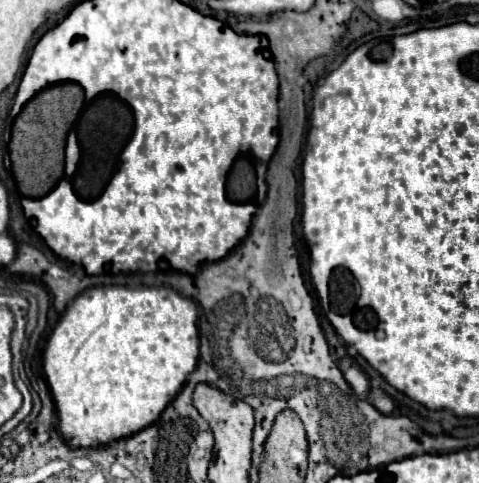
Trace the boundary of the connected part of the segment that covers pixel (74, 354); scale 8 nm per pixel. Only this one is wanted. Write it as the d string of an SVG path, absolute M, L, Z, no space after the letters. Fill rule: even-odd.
M106 285L106 287L90 287L84 293L80 293L64 311L60 323L56 325L46 351L44 351L44 373L46 379L50 383L52 389L52 397L54 397L54 405L56 405L56 413L58 413L58 431L60 435L72 445L72 447L100 447L106 445L110 441L128 437L138 433L140 429L152 425L160 413L166 409L166 405L176 397L176 393L182 389L186 377L196 369L198 363L198 327L196 327L196 319L198 319L198 307L192 299L180 295L178 291L174 291L172 287L140 287L140 289L130 289L124 285Z

